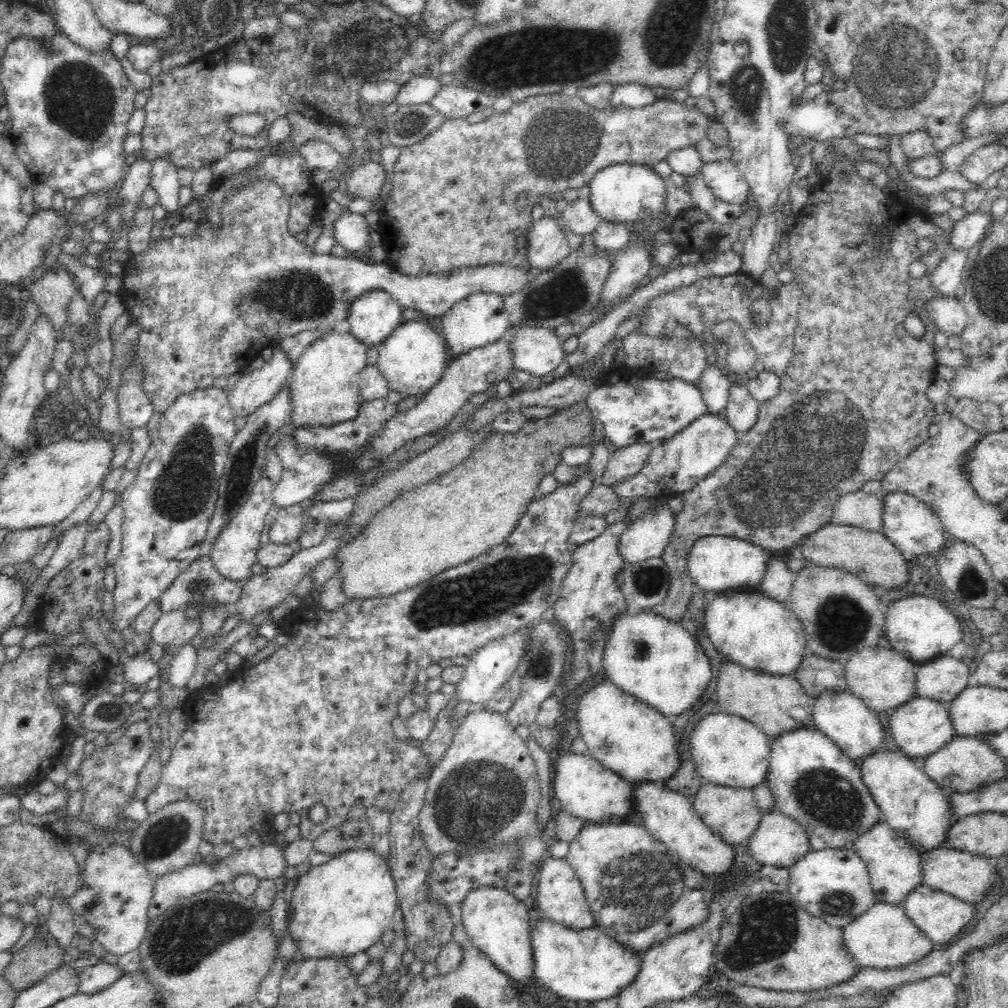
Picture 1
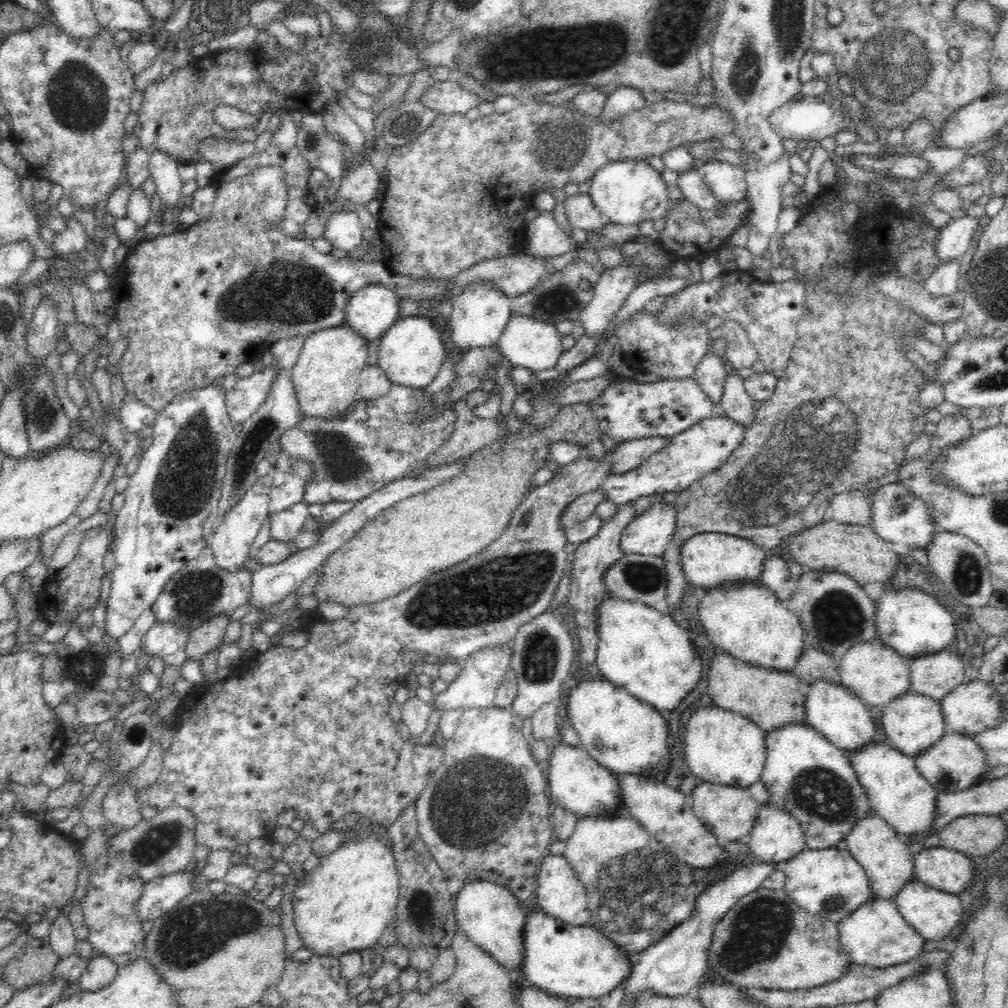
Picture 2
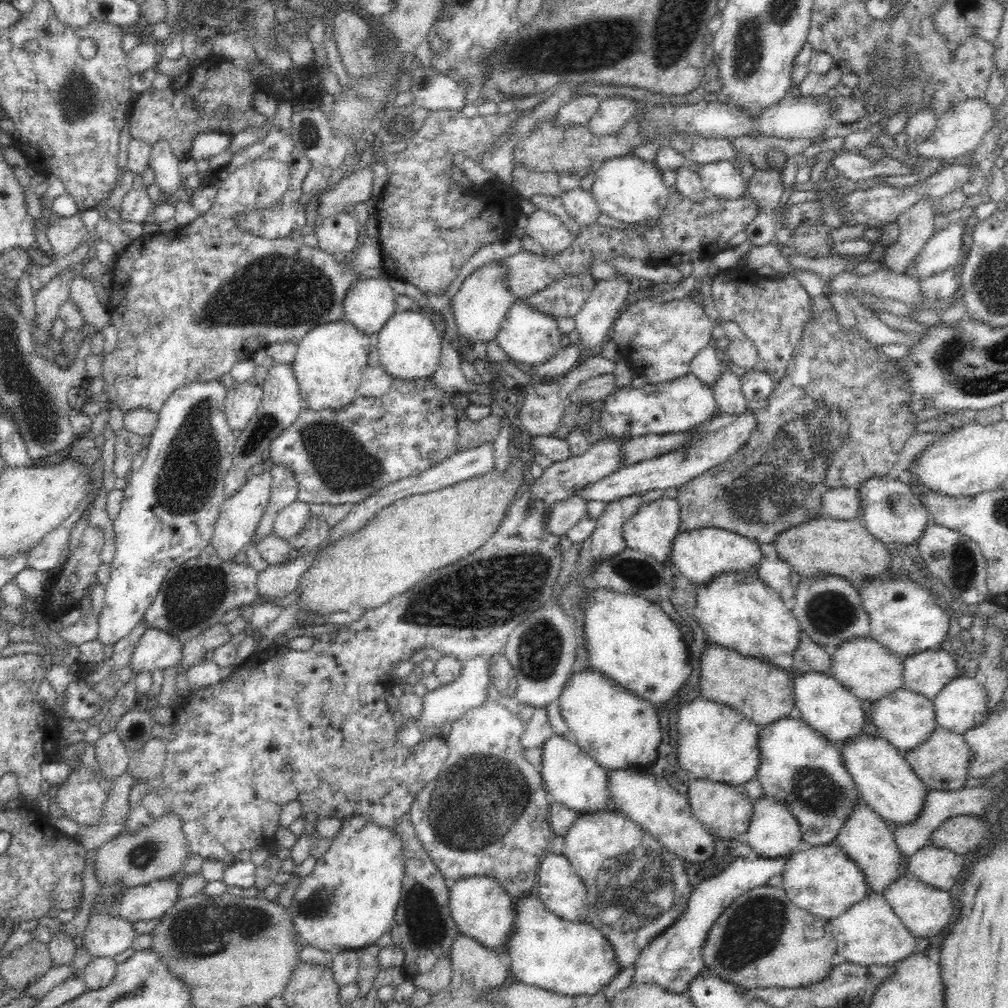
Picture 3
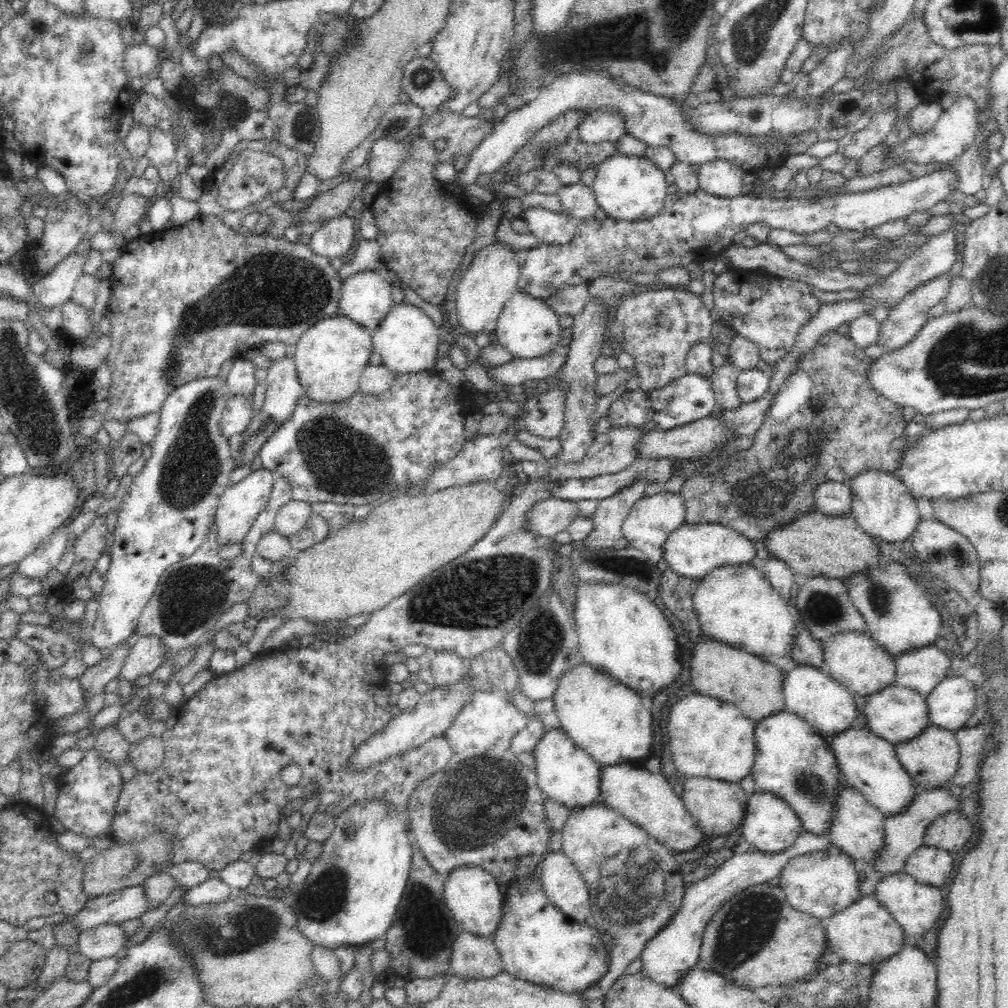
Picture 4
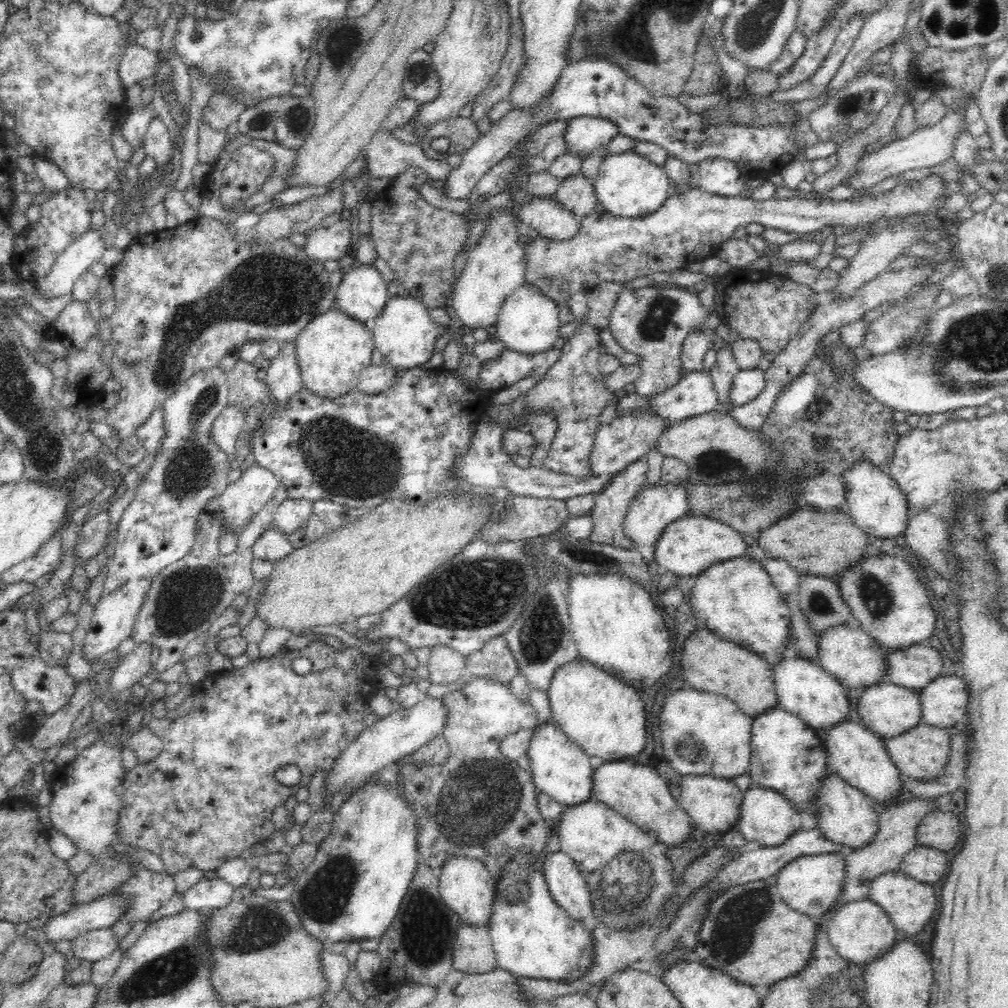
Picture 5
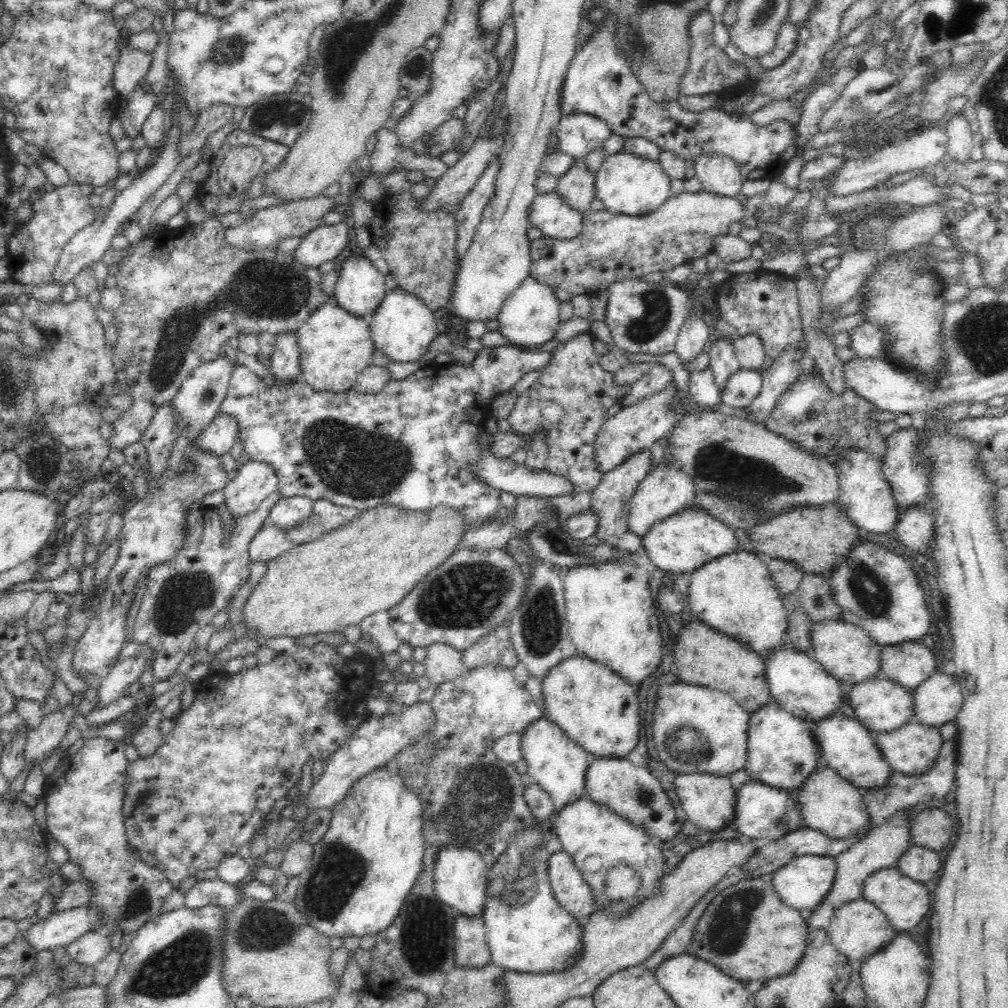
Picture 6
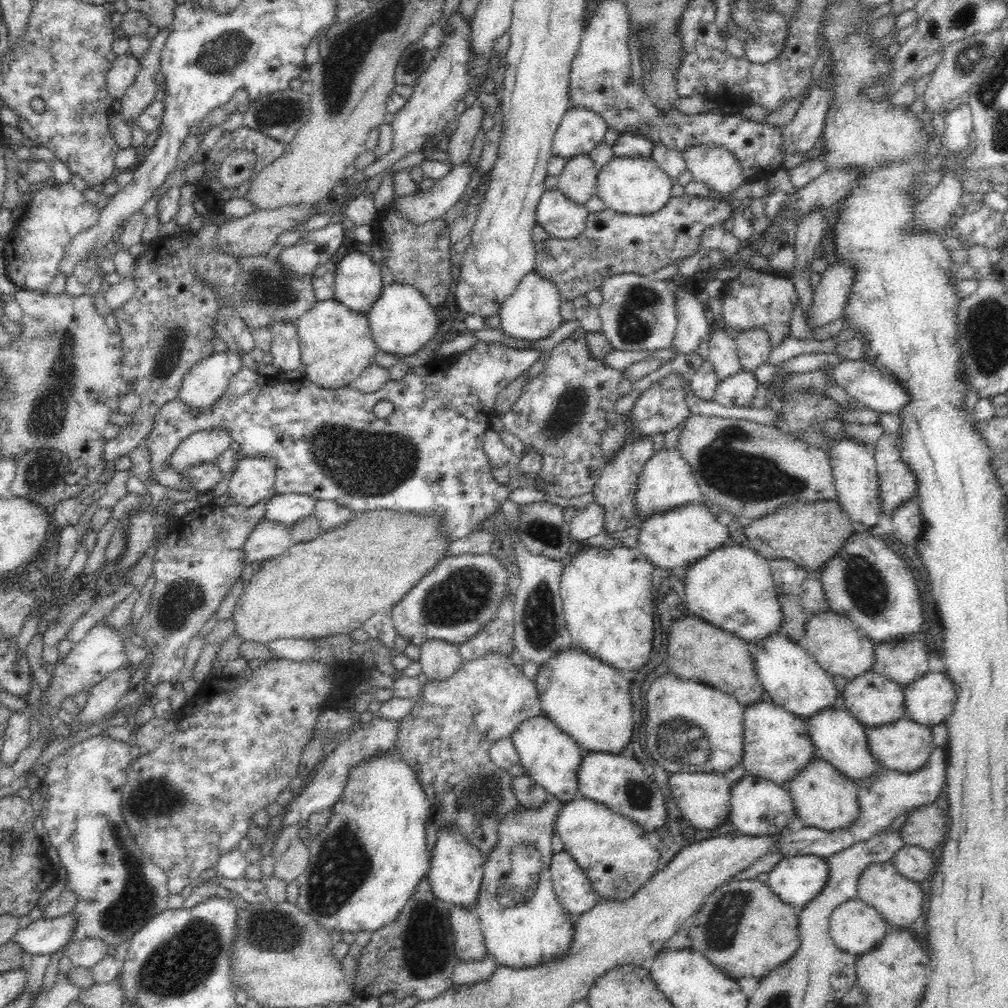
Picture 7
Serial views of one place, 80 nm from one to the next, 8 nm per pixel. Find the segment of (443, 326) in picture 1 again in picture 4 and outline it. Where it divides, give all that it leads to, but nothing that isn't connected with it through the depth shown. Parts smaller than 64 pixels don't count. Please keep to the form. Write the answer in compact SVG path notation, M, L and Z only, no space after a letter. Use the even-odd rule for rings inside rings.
M495 240L478 250L461 274L455 292L458 329L475 336L479 332L490 334L495 330L505 302L519 290L520 265L515 257L516 249L506 242Z

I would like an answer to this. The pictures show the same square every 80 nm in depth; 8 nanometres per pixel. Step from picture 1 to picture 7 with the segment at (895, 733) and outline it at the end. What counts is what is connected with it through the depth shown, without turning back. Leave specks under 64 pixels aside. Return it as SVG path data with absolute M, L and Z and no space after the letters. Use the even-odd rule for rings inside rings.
M874 671L849 680L840 696L844 699L844 709L865 726L882 726L904 715L902 686Z

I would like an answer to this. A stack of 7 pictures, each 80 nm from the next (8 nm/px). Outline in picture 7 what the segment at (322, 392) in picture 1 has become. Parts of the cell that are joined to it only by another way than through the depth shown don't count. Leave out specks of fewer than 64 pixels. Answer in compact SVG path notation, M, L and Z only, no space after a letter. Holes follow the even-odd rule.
M336 299L316 301L310 310L293 321L299 336L304 377L323 388L351 386L362 371L374 363L379 348L369 327L366 313L350 310Z

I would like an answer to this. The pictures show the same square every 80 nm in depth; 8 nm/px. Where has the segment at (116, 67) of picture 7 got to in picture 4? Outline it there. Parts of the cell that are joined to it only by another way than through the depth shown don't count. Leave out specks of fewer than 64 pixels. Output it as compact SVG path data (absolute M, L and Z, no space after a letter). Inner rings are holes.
M132 44L127 46L124 54L124 73L128 77L128 82L138 76L155 76L161 64L162 55L157 48L148 44Z

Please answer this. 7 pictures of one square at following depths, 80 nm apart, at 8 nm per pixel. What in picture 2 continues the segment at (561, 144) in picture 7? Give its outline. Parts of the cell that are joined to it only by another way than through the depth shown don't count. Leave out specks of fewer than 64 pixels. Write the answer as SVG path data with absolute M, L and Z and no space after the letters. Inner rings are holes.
M617 86L615 89L611 88L611 92L607 96L600 114L598 114L598 119L609 125L612 121L636 112L643 106L644 98L640 89L630 86Z

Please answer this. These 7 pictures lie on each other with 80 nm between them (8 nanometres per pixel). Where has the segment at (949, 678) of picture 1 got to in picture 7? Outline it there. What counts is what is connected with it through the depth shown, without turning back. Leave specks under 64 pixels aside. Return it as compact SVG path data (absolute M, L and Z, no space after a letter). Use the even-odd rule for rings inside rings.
M914 634L876 643L874 657L875 664L871 671L897 682L902 687L926 674L928 669L926 647L922 639Z

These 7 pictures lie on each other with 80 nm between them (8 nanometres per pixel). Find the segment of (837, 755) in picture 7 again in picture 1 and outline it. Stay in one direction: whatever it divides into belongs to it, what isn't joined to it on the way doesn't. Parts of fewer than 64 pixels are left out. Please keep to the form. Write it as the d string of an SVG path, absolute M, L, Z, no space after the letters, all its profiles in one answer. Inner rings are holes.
M872 750L860 758L860 776L881 812L883 820L920 851L945 846L946 832L952 826L948 799L942 789L901 750Z

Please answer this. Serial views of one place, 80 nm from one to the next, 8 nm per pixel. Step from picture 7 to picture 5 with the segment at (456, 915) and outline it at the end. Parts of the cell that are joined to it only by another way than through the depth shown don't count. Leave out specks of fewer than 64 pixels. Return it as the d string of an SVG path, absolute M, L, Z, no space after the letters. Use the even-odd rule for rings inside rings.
M461 922L453 945L453 968L462 972L482 974L497 967L487 926Z

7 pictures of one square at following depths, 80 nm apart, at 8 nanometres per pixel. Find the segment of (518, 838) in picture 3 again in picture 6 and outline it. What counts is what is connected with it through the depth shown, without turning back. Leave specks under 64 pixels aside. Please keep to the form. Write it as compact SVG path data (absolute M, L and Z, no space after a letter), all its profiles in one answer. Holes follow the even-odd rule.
M500 665L466 668L460 676L434 685L434 694L428 702L434 711L434 726L394 756L393 765L401 772L406 788L413 790L422 803L425 842L423 869L434 867L440 846L453 844L480 852L490 870L506 850L510 836L526 826L534 826L538 821L522 799L526 777L518 773L513 764L496 760L492 752L496 740L513 732L522 733L530 722L543 716L543 701L534 698L525 683L520 684L516 680L513 669Z

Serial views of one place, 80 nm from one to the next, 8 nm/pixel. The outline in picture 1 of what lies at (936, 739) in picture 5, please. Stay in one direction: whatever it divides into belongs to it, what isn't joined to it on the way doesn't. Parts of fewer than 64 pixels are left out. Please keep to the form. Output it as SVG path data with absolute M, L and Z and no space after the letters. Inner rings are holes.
M955 735L950 742L940 746L932 754L923 758L924 773L934 781L944 795L968 792L988 786L1006 776L1006 760L1002 759L992 747L977 737Z

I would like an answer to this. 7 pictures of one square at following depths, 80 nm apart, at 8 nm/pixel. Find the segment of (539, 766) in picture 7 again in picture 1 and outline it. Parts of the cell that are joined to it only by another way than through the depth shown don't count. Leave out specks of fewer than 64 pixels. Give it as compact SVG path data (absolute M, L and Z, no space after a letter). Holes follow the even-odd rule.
M555 749L554 757L555 774L550 787L551 795L559 800L561 809L566 813L590 822L623 822L635 814L630 781L600 764L587 752Z

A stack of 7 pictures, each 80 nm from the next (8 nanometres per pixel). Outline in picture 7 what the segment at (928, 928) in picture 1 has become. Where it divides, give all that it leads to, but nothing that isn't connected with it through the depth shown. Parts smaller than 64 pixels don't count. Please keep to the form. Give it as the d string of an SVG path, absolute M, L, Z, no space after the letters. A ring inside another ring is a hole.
M892 862L877 863L861 872L857 883L857 899L861 903L874 907L882 919L892 927L907 929L922 914L924 896L918 882L903 878L893 866Z

